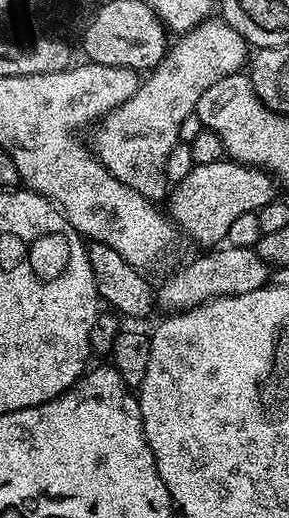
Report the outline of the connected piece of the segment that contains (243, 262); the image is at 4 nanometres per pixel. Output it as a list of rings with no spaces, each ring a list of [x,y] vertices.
[[[214,247],[203,252],[199,261],[178,269],[166,282],[156,289],[156,301],[166,311],[185,311],[213,301],[215,297],[235,297],[248,295],[257,289],[267,288],[272,277],[272,267],[264,259],[260,259],[257,248],[248,247]]]

